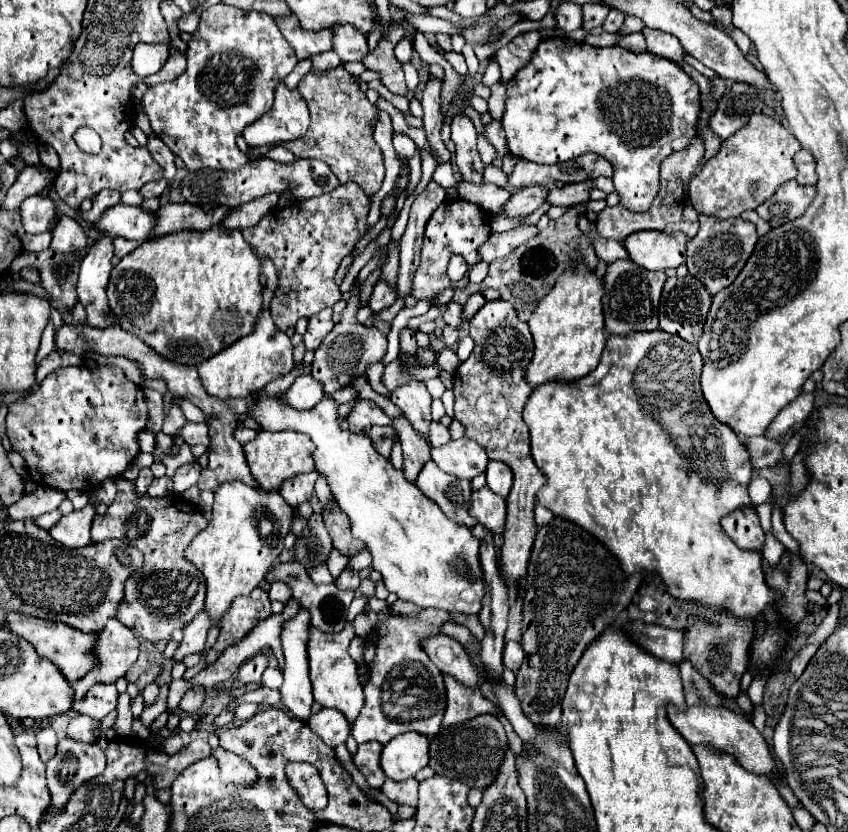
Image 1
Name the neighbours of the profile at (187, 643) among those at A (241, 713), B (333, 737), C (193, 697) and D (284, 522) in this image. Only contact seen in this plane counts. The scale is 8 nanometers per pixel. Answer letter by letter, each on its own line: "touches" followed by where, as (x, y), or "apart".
A: apart
B: apart
C: apart
D: touches (208, 616)

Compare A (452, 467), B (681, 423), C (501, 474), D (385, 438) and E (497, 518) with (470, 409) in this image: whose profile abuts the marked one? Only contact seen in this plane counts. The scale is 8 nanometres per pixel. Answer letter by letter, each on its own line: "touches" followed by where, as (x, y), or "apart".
A: touches (480, 445)
B: touches (530, 446)
C: touches (510, 469)
D: apart
E: touches (505, 519)

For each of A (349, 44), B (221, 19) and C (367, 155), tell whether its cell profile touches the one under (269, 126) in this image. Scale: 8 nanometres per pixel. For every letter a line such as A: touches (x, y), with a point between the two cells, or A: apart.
A: apart
B: touches (267, 111)
C: touches (309, 117)

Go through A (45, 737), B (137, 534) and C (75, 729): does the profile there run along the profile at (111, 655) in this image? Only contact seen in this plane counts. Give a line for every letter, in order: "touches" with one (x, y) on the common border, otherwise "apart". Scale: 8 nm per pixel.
A: apart
B: touches (127, 627)
C: apart

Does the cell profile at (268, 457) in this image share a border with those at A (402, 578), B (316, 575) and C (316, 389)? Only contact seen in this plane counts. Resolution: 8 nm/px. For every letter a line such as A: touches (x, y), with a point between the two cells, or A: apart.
A: touches (299, 432)
B: apart
C: apart

